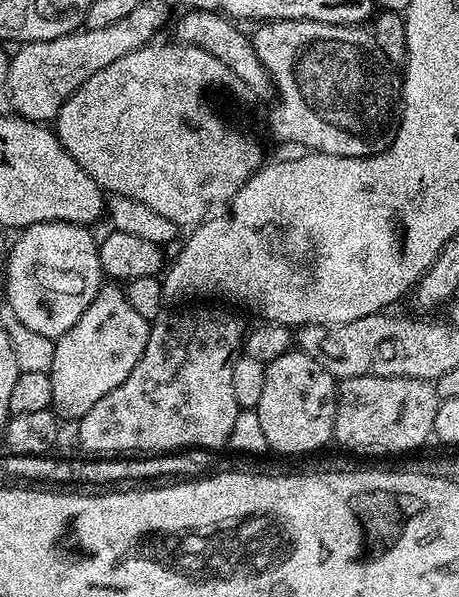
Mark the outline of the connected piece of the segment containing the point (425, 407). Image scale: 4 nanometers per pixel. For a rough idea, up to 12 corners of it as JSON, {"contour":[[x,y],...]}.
{"contour":[[340,380],[335,443],[408,452],[433,435],[430,380]]}

